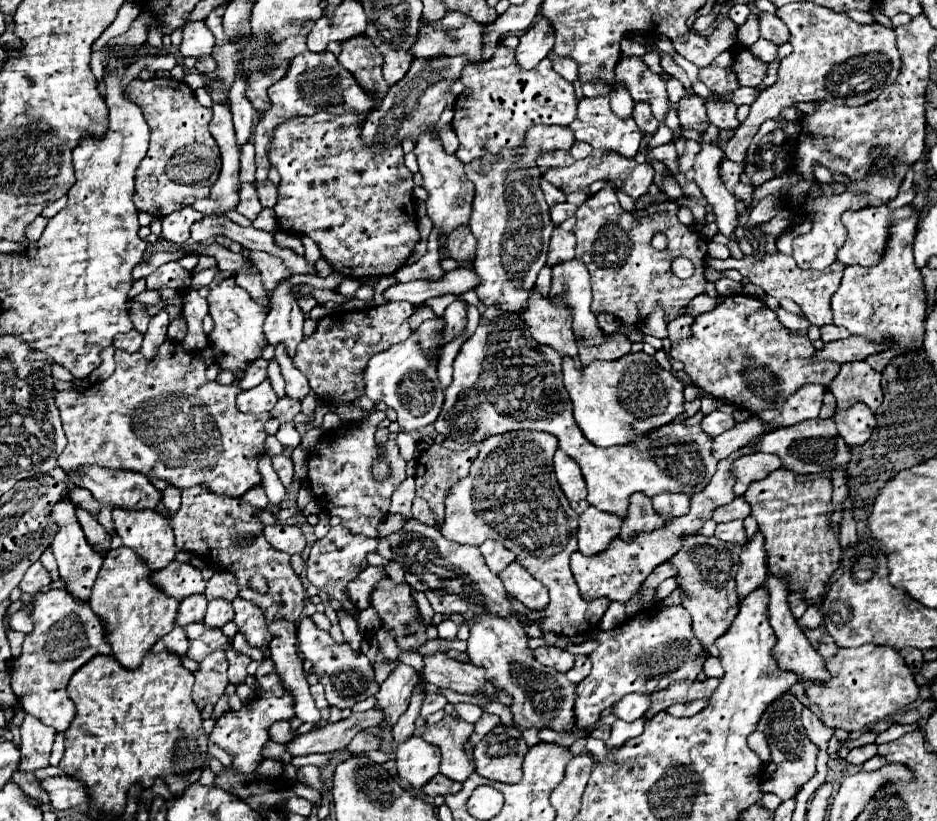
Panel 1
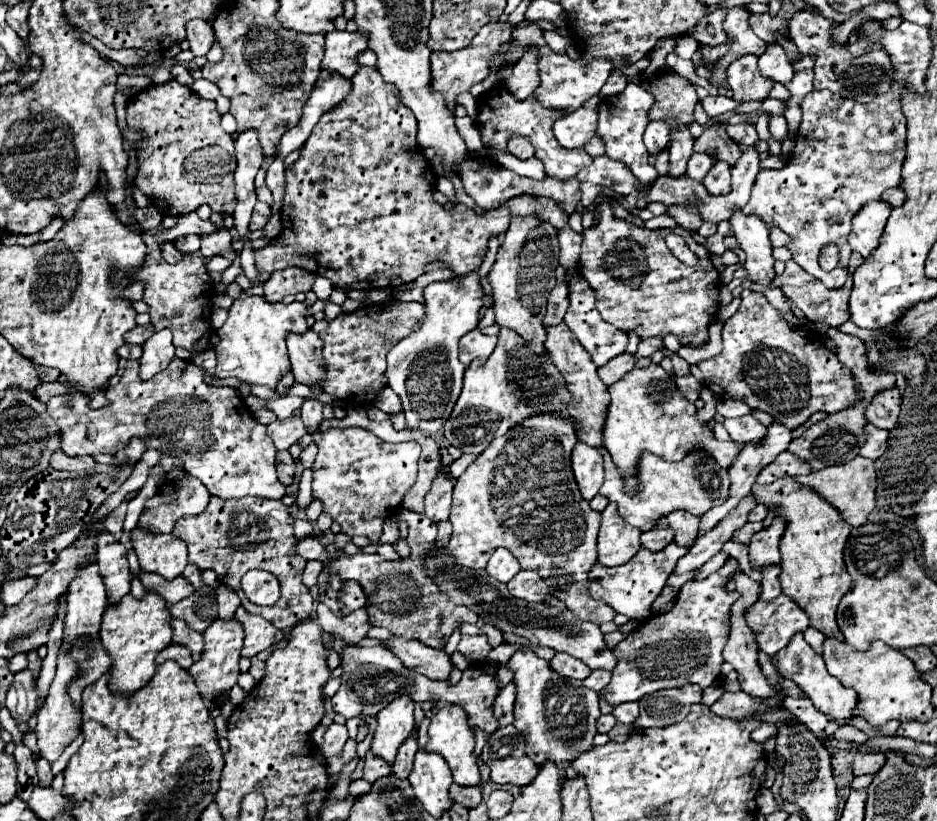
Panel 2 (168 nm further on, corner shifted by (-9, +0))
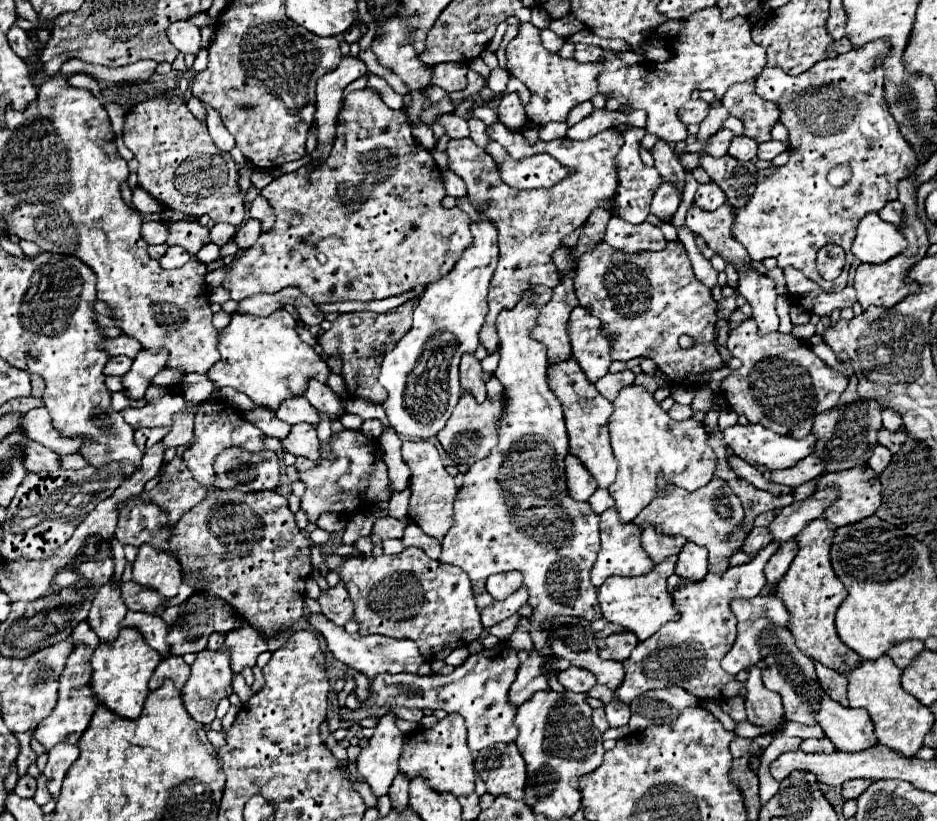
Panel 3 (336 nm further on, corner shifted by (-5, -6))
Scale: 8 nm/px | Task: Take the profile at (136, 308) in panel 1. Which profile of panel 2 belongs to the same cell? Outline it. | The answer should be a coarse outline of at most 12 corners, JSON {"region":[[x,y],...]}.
{"region":[[152,324],[136,326],[124,334],[126,344],[144,344]]}

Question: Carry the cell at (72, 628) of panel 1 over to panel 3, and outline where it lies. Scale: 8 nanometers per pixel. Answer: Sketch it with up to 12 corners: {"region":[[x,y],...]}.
{"region":[[76,746],[48,750],[44,776],[58,796],[64,774],[76,758]]}

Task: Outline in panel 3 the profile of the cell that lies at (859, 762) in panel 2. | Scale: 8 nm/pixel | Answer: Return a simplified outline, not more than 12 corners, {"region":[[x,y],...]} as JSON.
{"region":[[848,780],[842,784],[842,796],[858,798],[872,780]]}

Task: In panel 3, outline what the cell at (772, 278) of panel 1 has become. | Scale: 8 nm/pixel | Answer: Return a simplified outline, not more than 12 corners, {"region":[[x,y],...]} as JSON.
{"region":[[792,266],[784,278],[792,304],[820,318],[856,304],[848,282],[828,294]]}

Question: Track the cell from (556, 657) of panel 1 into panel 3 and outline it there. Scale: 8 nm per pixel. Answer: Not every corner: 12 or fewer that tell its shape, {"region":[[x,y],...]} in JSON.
{"region":[[570,666],[558,672],[558,682],[572,692],[588,692],[594,674]]}

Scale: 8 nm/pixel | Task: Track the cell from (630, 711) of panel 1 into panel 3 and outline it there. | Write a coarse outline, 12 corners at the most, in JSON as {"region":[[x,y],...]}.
{"region":[[612,700],[604,706],[610,726],[624,726],[630,708]]}

